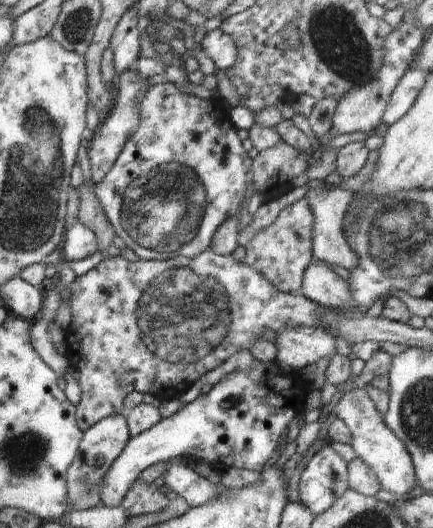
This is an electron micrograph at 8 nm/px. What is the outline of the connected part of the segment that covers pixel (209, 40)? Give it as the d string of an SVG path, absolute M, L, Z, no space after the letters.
M220 29L207 32L199 46L212 60L218 72L227 70L236 61L235 41Z

